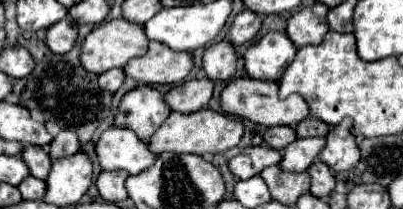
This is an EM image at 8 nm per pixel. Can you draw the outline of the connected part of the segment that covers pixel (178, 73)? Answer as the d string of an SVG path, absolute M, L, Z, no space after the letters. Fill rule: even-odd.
M150 41L146 55L136 57L124 65L126 77L132 77L146 85L172 85L184 81L192 71L192 55L176 53L158 41Z

